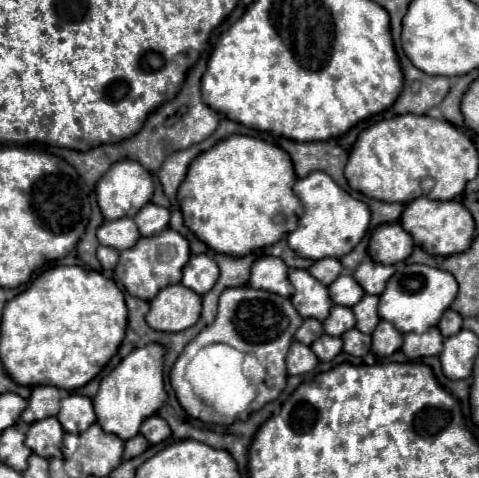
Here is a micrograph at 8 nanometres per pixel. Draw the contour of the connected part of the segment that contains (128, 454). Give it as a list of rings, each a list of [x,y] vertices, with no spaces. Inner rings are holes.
[[[137,434],[135,438],[131,438],[131,440],[125,442],[125,454],[123,454],[123,458],[131,460],[131,458],[139,456],[143,450],[147,450],[147,446],[149,446],[149,442],[141,434]]]

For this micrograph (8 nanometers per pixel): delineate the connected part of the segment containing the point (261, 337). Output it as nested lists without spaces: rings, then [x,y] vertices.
[[[239,286],[239,288],[225,290],[219,298],[219,312],[217,312],[215,322],[211,326],[207,326],[183,350],[183,354],[179,356],[179,360],[175,362],[175,366],[171,370],[171,386],[175,388],[181,406],[193,418],[203,418],[205,416],[205,408],[193,408],[193,388],[185,380],[185,368],[201,348],[217,344],[217,342],[225,342],[225,344],[229,344],[233,348],[239,348],[241,352],[251,354],[251,356],[257,358],[257,370],[255,370],[257,372],[257,382],[253,382],[257,386],[257,396],[255,396],[249,412],[259,410],[267,402],[275,400],[285,388],[285,382],[287,382],[285,356],[287,356],[289,344],[293,342],[293,336],[295,336],[295,332],[301,324],[303,324],[303,318],[293,308],[289,298],[283,298],[279,294],[271,294],[267,290],[255,290],[251,286]]]

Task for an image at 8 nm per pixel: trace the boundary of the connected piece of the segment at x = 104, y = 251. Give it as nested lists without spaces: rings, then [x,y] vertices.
[[[99,246],[99,250],[97,250],[97,258],[99,258],[103,270],[113,270],[115,264],[117,264],[119,252],[117,252],[115,248],[109,248],[109,246]]]

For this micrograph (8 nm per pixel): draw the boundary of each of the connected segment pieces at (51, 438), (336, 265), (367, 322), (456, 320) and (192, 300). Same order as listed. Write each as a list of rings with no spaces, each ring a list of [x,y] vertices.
[[[51,416],[51,418],[43,418],[39,422],[33,422],[27,430],[27,446],[43,456],[43,458],[51,458],[51,456],[59,456],[59,446],[61,446],[61,438],[63,438],[65,430],[61,426],[61,422]]]
[[[321,258],[319,262],[315,262],[309,272],[319,278],[319,282],[323,282],[325,286],[329,286],[331,282],[335,282],[335,278],[339,278],[339,274],[343,272],[343,266],[339,262],[339,258]]]
[[[365,294],[361,298],[361,302],[357,302],[351,308],[355,312],[355,318],[357,318],[357,330],[363,330],[363,334],[371,334],[375,330],[375,326],[379,324],[377,304],[379,304],[379,296]]]
[[[445,310],[443,312],[443,316],[441,316],[441,320],[439,320],[439,330],[441,330],[441,334],[447,338],[447,336],[451,336],[451,334],[457,334],[459,330],[461,330],[461,322],[463,322],[463,318],[455,312],[455,310]]]
[[[183,284],[165,286],[149,304],[147,324],[161,332],[185,330],[201,316],[201,296]]]

